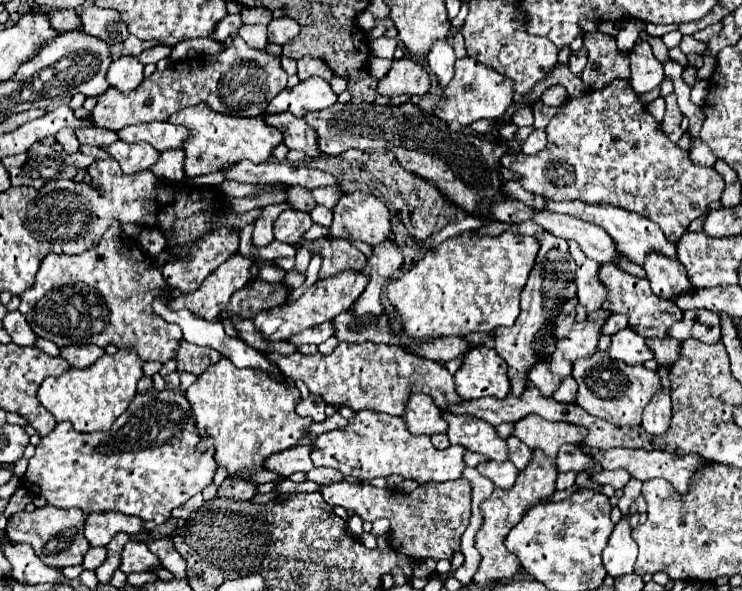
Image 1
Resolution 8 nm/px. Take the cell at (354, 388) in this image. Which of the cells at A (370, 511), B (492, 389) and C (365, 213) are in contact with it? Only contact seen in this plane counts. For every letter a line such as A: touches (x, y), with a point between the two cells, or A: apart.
A: apart
B: touches (454, 389)
C: apart

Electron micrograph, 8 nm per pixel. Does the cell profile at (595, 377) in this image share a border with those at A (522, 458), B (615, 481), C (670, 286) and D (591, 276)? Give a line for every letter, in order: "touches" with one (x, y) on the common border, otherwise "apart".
A: apart
B: apart
C: apart
D: apart

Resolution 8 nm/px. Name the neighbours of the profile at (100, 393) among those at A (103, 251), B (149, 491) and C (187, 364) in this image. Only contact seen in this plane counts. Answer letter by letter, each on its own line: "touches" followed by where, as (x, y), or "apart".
A: touches (126, 349)
B: touches (99, 431)
C: apart

